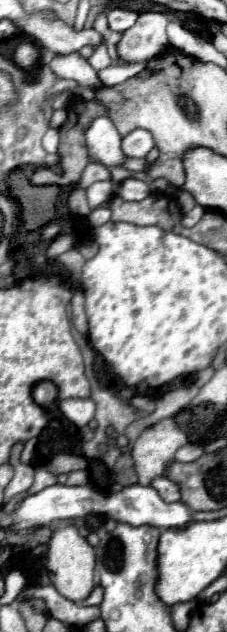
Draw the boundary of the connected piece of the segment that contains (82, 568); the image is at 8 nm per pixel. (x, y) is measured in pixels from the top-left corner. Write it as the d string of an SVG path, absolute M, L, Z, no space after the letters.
M64 526L64 528L54 530L54 536L48 542L48 562L42 566L45 566L52 586L64 598L68 598L72 602L84 602L92 594L92 590L96 586L94 564L96 564L94 548L78 534L78 530L74 526Z

